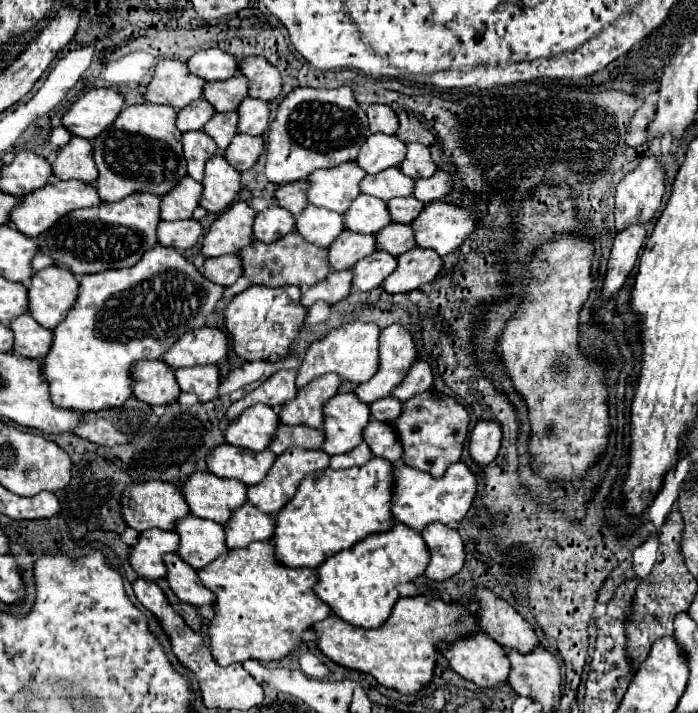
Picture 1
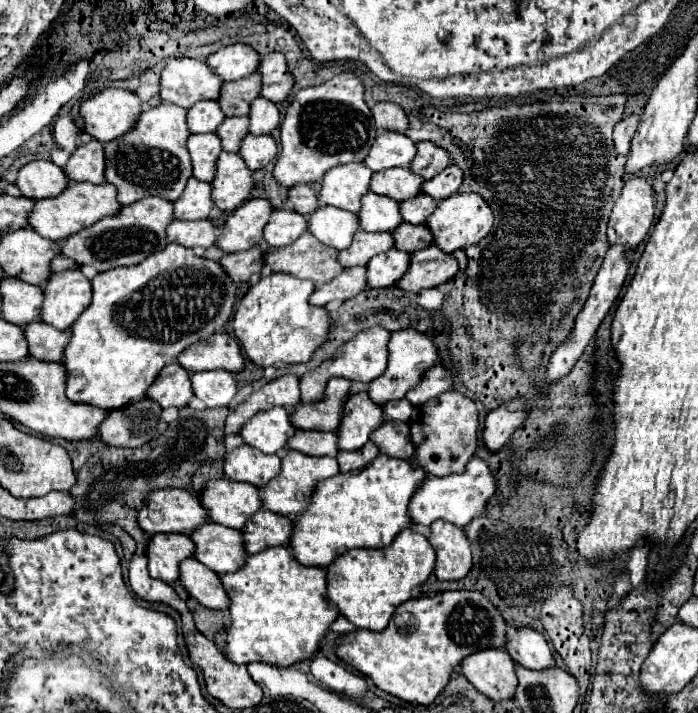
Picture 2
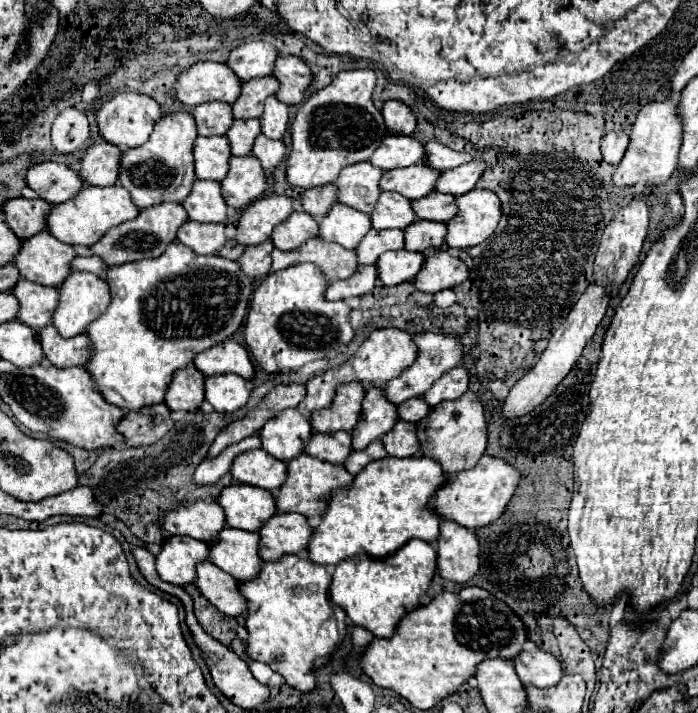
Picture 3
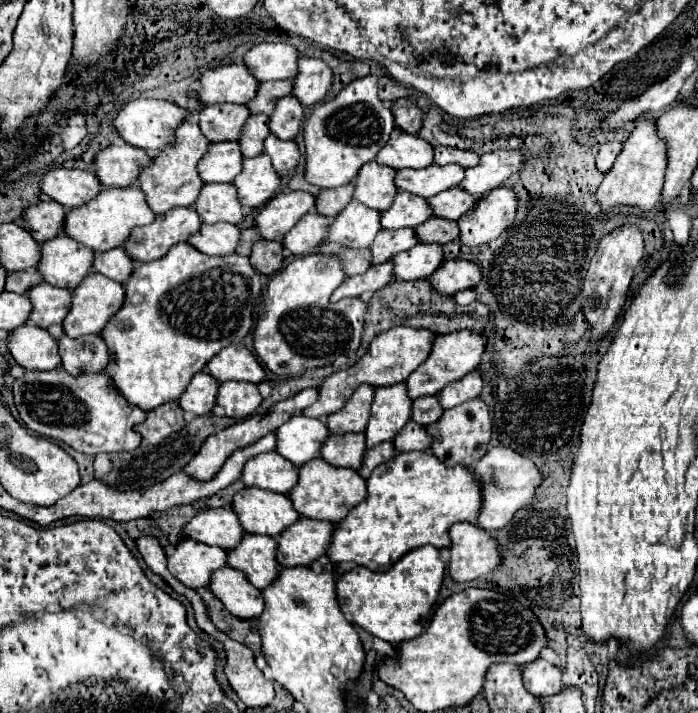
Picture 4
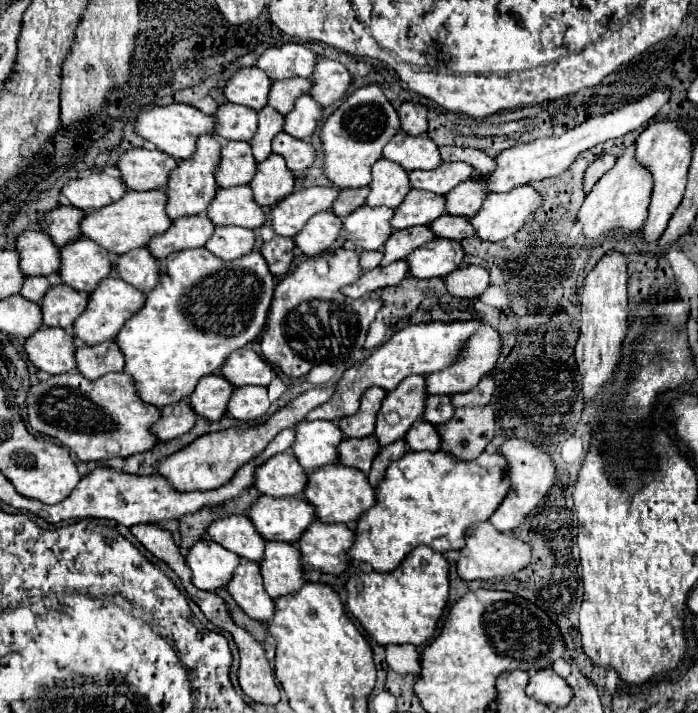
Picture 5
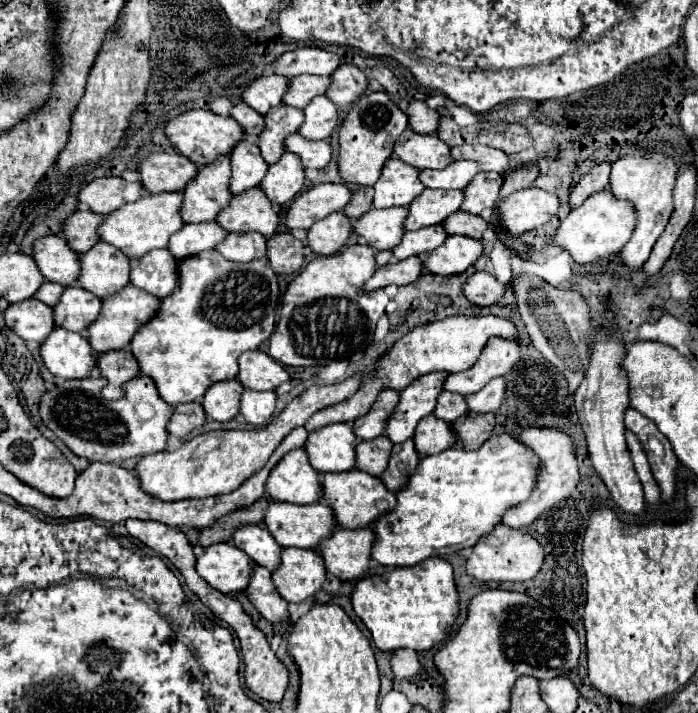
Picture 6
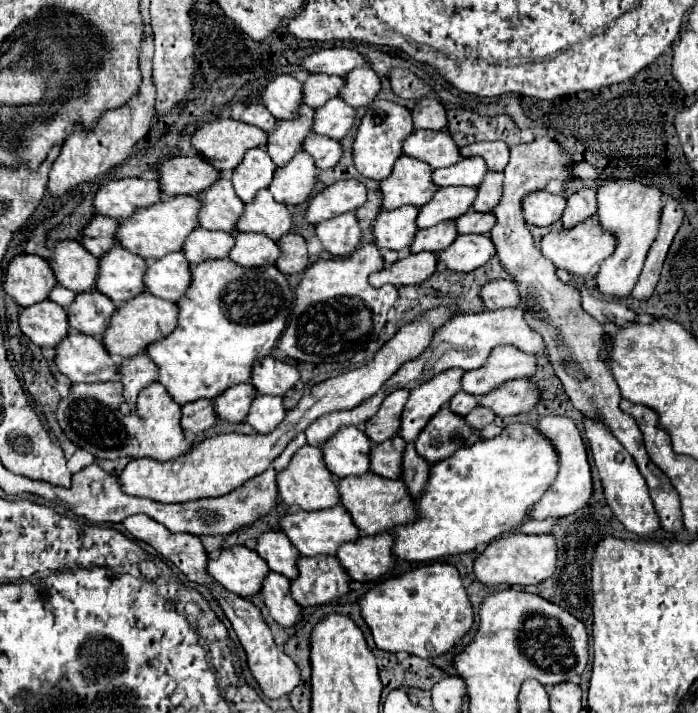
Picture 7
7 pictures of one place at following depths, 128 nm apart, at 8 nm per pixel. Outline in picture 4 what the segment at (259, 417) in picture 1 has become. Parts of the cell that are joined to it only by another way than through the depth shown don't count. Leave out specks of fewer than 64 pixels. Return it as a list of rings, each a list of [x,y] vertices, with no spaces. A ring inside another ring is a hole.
[[[296,414],[276,430],[276,452],[294,466],[302,466],[320,456],[320,448],[328,436],[330,432],[322,420]]]

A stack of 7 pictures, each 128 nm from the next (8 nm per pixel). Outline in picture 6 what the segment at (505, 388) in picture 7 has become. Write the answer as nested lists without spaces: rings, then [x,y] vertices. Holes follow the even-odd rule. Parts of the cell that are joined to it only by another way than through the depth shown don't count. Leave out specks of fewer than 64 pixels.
[[[492,378],[480,392],[464,396],[472,412],[496,412],[504,400],[504,378]]]

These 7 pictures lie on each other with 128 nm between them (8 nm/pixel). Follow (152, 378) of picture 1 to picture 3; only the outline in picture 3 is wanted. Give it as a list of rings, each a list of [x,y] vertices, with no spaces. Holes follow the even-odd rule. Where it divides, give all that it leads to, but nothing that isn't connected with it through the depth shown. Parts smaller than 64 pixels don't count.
[[[192,364],[188,368],[180,368],[180,372],[172,376],[172,384],[168,384],[164,404],[168,404],[170,410],[198,410],[202,402],[204,376]]]

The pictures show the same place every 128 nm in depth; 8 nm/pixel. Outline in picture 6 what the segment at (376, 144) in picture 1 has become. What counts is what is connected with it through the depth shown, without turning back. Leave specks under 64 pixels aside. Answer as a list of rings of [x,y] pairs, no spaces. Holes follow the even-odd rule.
[[[406,128],[396,144],[394,144],[394,156],[404,160],[406,164],[424,170],[442,170],[452,162],[450,148],[444,144],[436,134],[416,134],[410,128]]]

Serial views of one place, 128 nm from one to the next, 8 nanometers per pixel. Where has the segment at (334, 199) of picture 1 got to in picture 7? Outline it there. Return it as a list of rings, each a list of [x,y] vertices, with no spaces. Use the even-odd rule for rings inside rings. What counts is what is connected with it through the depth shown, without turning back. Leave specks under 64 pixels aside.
[[[400,156],[388,178],[380,182],[382,208],[394,210],[404,204],[416,208],[432,200],[438,188],[432,184],[432,168],[420,160]]]

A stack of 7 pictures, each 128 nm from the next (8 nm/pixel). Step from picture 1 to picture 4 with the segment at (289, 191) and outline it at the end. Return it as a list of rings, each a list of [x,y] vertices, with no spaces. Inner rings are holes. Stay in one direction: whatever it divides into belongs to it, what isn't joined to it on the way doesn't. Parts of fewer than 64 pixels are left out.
[[[352,184],[320,190],[316,196],[316,212],[326,218],[334,218],[342,208],[346,208],[350,200],[352,200]]]

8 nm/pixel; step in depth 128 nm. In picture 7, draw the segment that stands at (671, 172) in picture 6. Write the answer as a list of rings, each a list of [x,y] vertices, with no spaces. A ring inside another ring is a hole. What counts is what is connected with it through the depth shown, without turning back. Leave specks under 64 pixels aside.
[[[606,180],[598,188],[598,216],[600,224],[618,236],[618,246],[610,258],[604,260],[600,272],[596,274],[598,290],[610,298],[624,298],[632,292],[642,264],[646,260],[648,248],[660,228],[662,214],[662,190],[654,184],[634,182],[634,180]]]

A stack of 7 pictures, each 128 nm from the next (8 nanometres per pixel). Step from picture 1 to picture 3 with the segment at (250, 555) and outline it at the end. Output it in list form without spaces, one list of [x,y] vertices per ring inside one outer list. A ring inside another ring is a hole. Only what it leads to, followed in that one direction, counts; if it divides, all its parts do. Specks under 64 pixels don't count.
[[[288,554],[276,562],[264,562],[264,568],[260,570],[260,576],[256,576],[256,580],[238,584],[238,590],[248,604],[248,640],[244,640],[248,658],[266,662],[274,672],[284,676],[288,686],[294,686],[300,692],[314,690],[314,668],[322,668],[328,662],[330,652],[346,636],[346,614],[330,600],[330,578],[332,576],[324,566],[312,564],[296,554]]]

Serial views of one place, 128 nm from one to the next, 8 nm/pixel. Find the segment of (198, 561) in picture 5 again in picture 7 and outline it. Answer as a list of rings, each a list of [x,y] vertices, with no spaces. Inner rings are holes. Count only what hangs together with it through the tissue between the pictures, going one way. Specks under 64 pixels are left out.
[[[224,548],[218,558],[208,560],[208,574],[220,582],[228,592],[250,598],[260,592],[268,564],[250,548]]]

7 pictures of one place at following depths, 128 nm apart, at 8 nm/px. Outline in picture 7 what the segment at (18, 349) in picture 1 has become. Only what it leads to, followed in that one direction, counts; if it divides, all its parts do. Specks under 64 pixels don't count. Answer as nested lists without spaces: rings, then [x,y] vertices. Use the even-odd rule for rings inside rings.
[[[146,354],[134,356],[132,360],[122,360],[120,362],[120,382],[124,386],[124,392],[122,392],[124,400],[134,402],[140,388],[154,382],[156,374],[158,374],[158,368],[156,364],[152,364],[152,360]]]

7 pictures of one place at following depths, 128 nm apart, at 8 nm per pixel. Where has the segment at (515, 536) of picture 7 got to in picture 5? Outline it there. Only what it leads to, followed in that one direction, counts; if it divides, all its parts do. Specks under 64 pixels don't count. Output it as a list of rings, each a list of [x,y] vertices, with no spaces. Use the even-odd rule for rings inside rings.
[[[480,522],[468,528],[466,546],[460,550],[458,558],[458,576],[466,582],[470,580],[492,580],[516,574],[520,568],[530,564],[530,546],[514,538],[512,534],[498,532],[490,522]]]

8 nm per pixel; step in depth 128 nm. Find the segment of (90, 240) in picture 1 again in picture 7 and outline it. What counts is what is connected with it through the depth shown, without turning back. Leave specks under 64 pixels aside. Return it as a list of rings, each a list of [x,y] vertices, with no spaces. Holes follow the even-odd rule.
[[[204,228],[192,230],[188,240],[184,242],[184,256],[190,264],[198,264],[212,258],[226,258],[234,246],[234,238],[228,232],[212,232]]]

